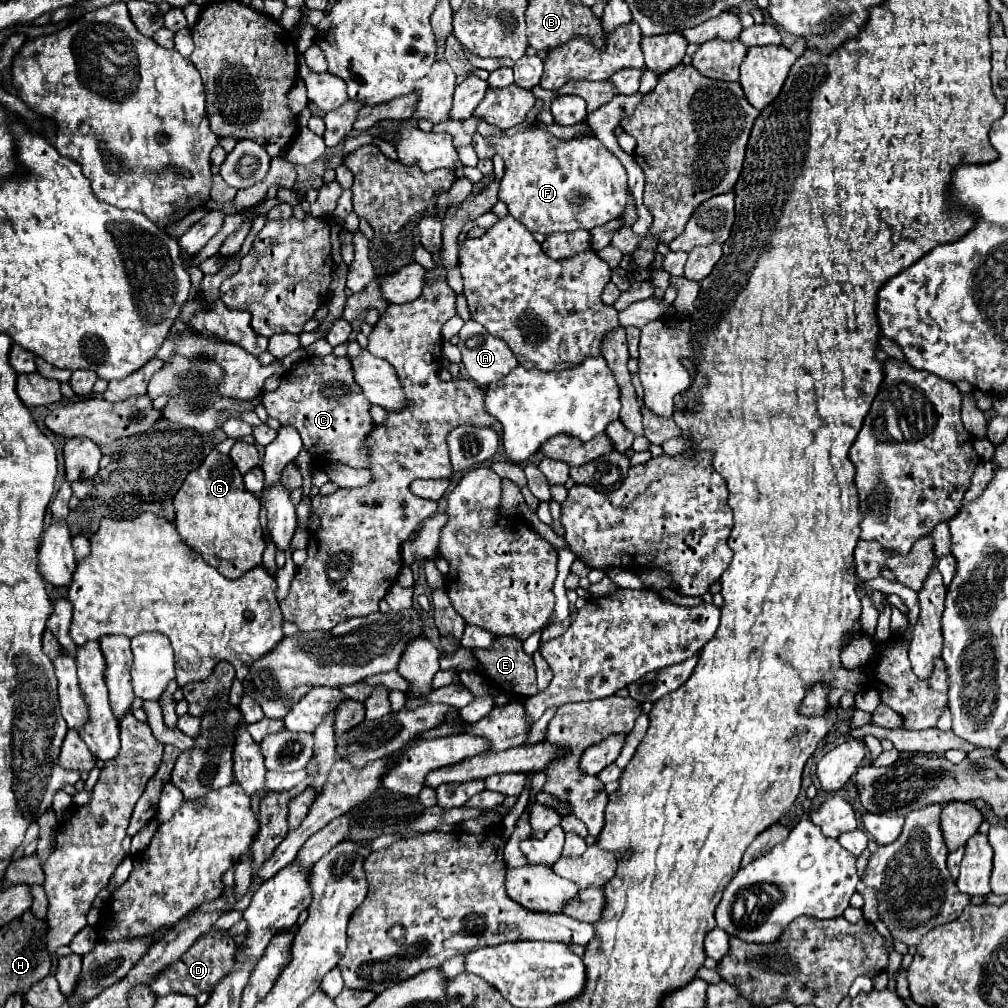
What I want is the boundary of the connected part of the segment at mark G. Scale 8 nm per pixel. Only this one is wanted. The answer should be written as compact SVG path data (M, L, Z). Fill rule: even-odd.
M217 450L211 452L211 456L205 458L205 462L193 470L183 486L179 488L179 492L173 498L173 506L175 506L175 528L177 532L185 538L185 542L195 548L203 560L211 566L215 566L225 578L239 578L243 576L247 570L255 568L261 564L263 558L263 550L265 550L265 536L263 536L263 528L259 524L259 498L251 492L245 490L243 486L243 476L241 472L235 468L235 464L231 462L231 458L227 454L219 454Z

